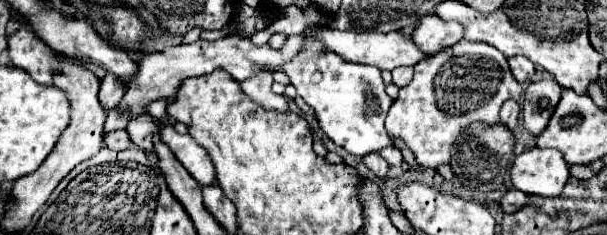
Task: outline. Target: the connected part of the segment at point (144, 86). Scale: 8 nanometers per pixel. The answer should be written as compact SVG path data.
M237 34L219 38L215 42L209 40L197 40L193 44L179 44L179 46L169 46L163 52L151 52L151 54L143 54L141 60L137 62L137 70L131 78L131 82L127 84L127 92L121 98L121 102L107 110L107 118L105 118L105 132L103 136L107 136L113 130L125 130L129 120L139 116L141 112L145 112L147 104L151 104L153 100L171 100L177 92L177 84L181 80L185 80L185 76L199 76L199 74L209 74L215 68L223 68L227 70L233 80L243 82L259 72L273 72L275 68L287 64L289 60L293 60L301 50L303 50L303 40L305 34L297 34L297 36L287 36L285 44L281 50L271 48L269 44L263 46L255 46L249 38L241 38Z

